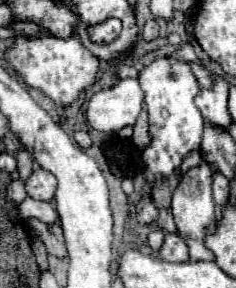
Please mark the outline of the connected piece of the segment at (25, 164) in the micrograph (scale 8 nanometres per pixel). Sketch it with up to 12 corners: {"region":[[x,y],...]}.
{"region":[[25,149],[17,153],[19,179],[25,183],[33,173],[33,157]]}

